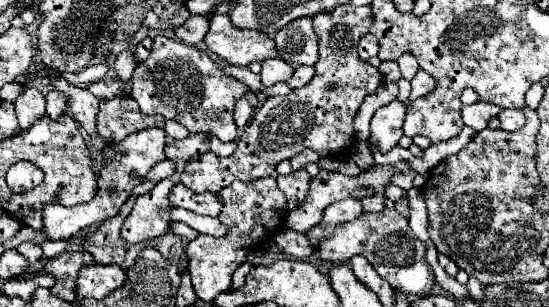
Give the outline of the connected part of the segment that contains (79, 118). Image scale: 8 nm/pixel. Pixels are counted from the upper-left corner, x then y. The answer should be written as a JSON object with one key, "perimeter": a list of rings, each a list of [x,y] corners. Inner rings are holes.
{"perimeter":[[[50,78],[50,84],[70,96],[70,112],[76,118],[76,122],[88,132],[88,136],[98,134],[96,132],[96,116],[98,116],[98,104],[100,100],[94,98],[88,90],[68,84],[62,78]]]}

